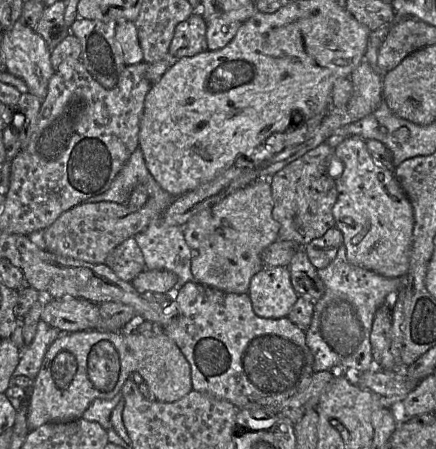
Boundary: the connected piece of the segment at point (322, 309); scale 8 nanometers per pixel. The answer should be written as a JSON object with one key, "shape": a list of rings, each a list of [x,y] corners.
{"shape":[[[340,245],[334,259],[325,268],[317,269],[323,281],[323,296],[314,302],[306,343],[313,358],[314,373],[320,371],[355,370],[360,373],[374,369],[370,332],[376,310],[395,297],[404,287],[404,278],[385,278],[373,271],[348,262],[346,248]]]}

